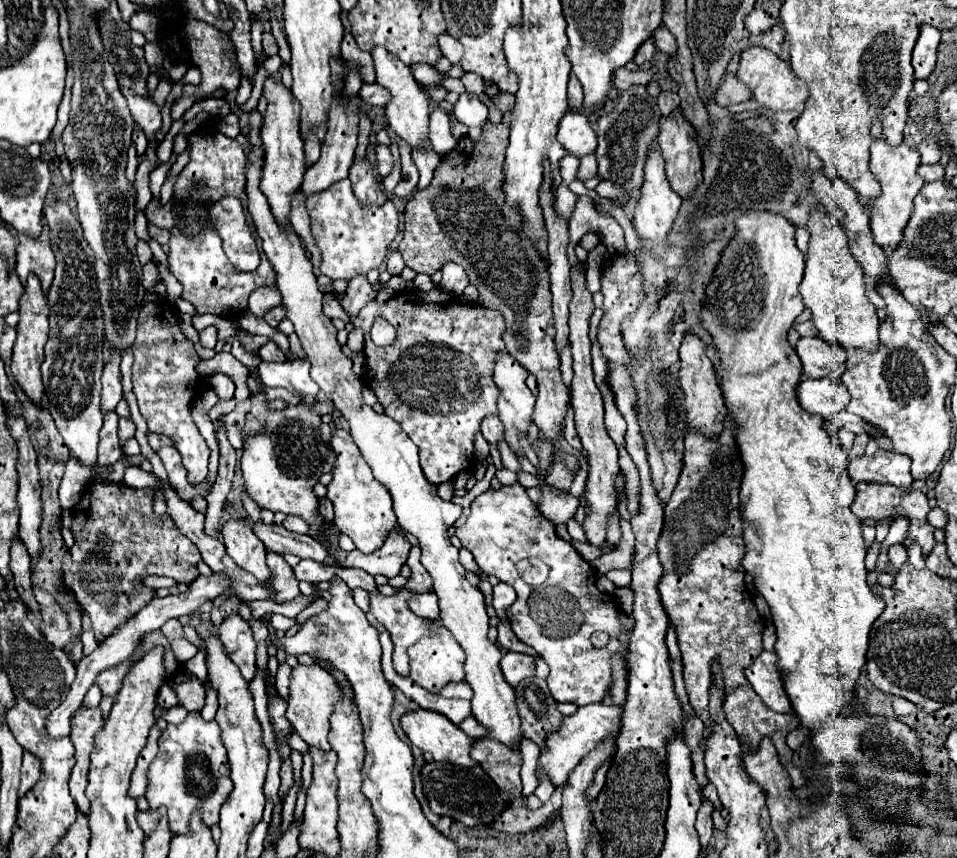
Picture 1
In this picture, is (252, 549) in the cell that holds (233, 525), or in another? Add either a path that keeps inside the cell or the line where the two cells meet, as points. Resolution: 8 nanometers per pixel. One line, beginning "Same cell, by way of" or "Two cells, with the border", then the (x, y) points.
Same cell, by way of (242, 532)

